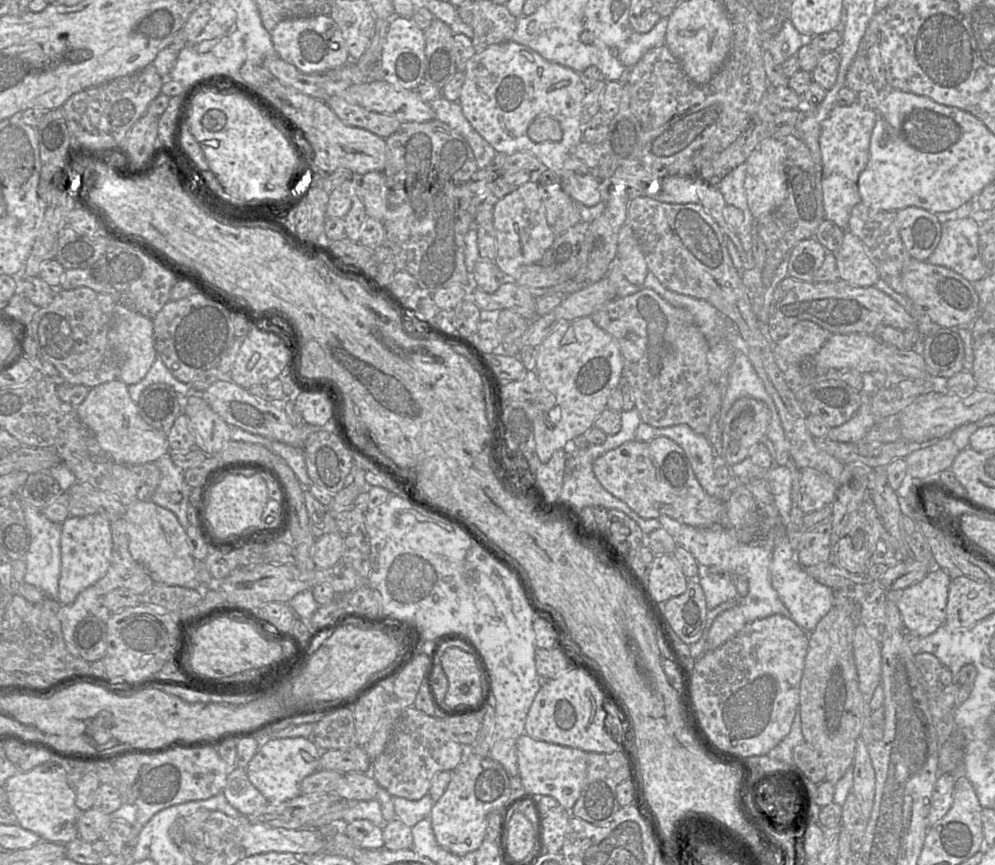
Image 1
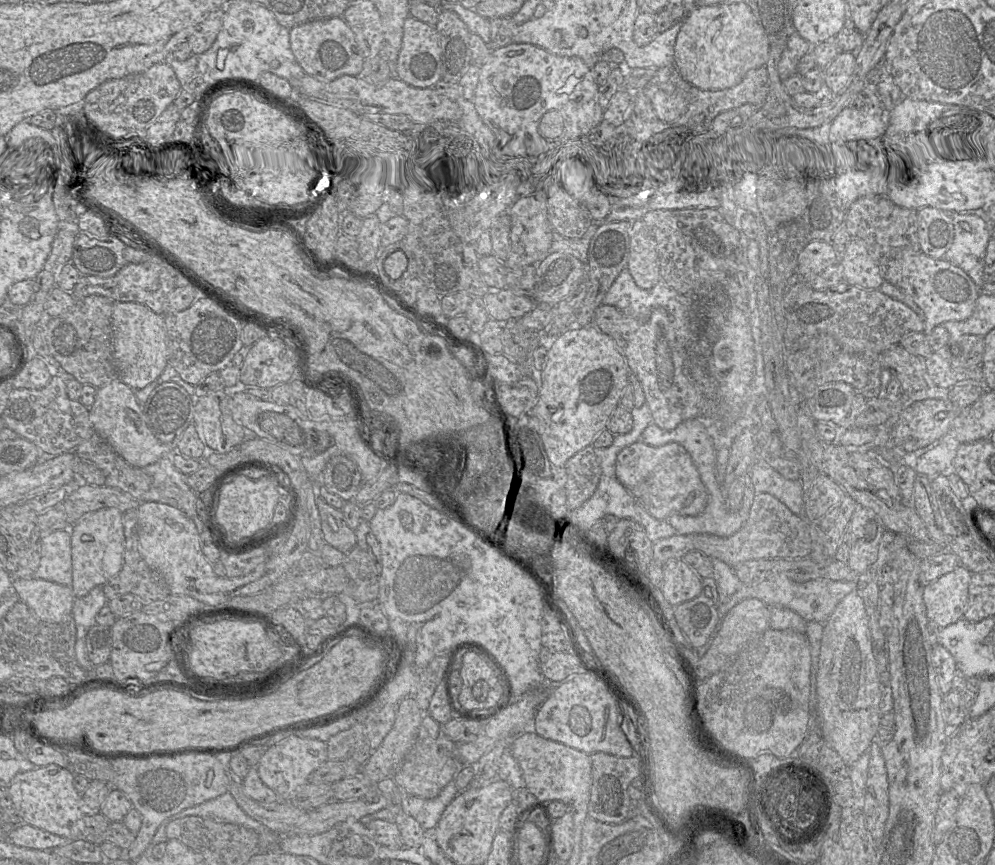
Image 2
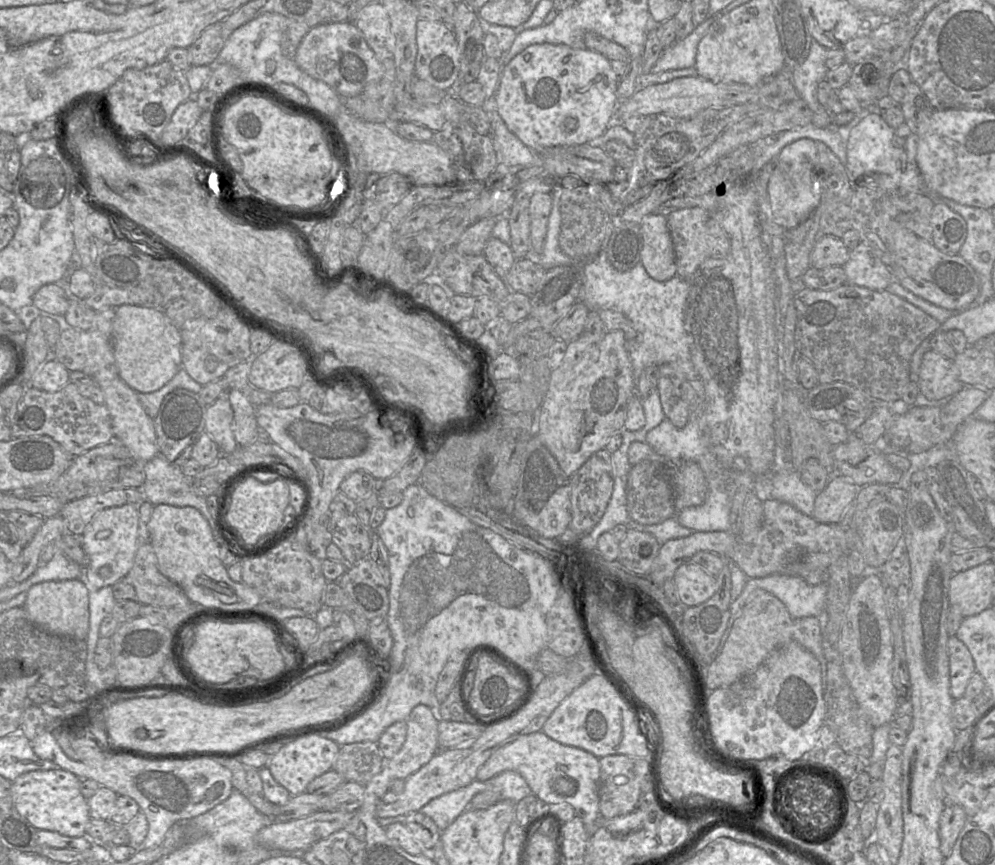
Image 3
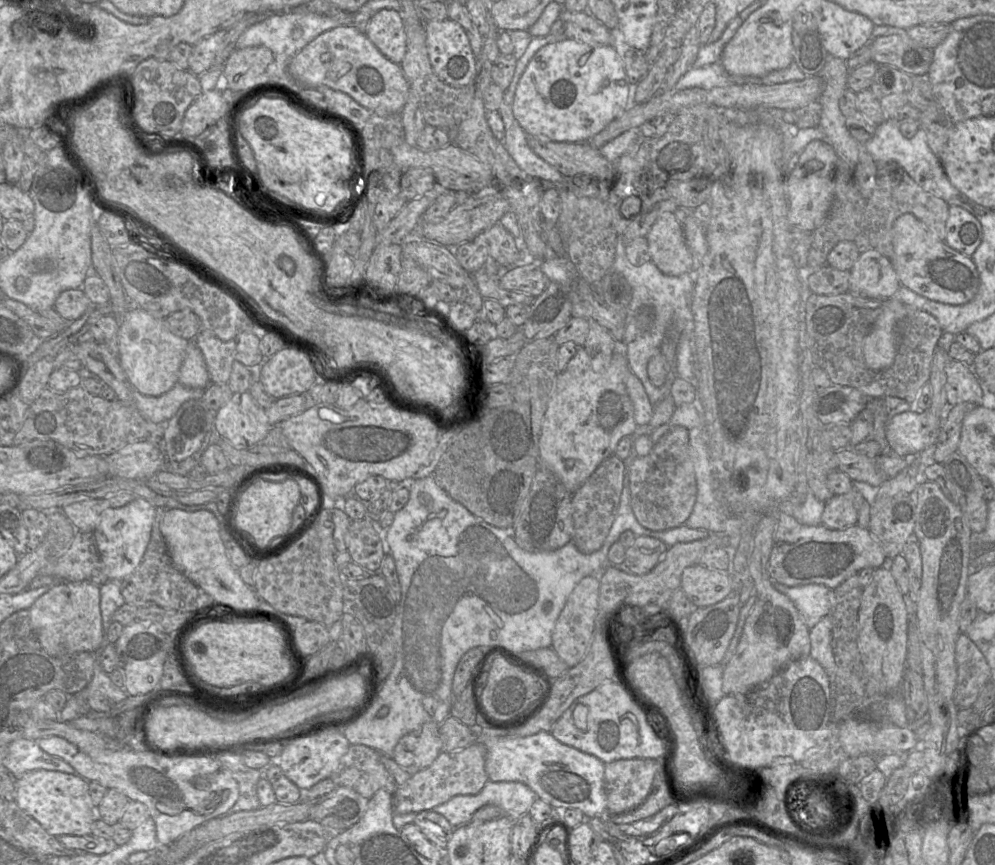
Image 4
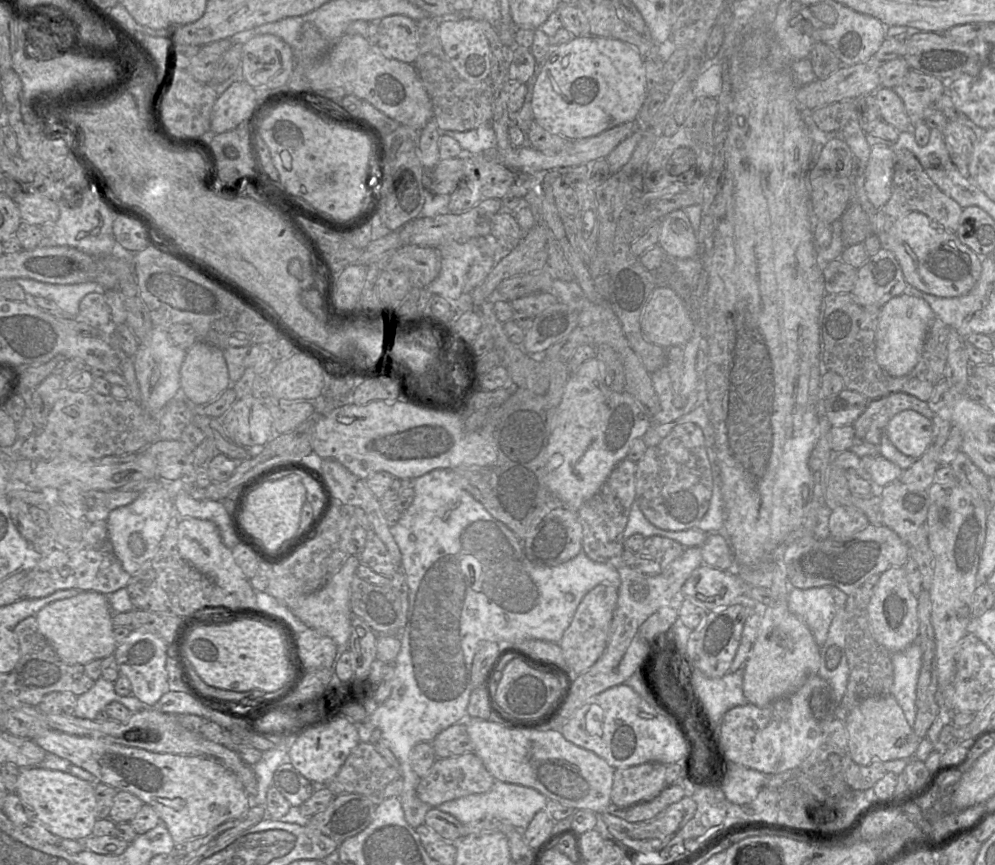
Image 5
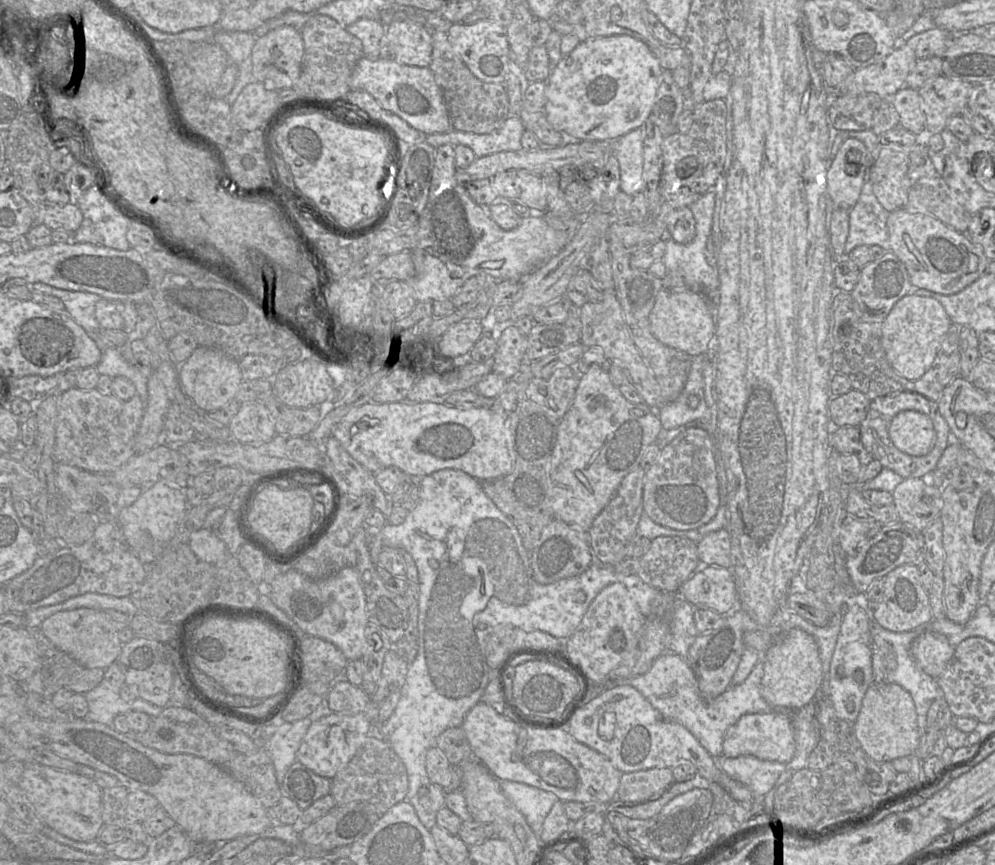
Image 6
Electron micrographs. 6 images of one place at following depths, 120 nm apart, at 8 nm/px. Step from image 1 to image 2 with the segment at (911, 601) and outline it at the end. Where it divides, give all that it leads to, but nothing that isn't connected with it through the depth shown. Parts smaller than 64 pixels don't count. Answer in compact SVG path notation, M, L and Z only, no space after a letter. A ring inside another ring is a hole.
M963 566L942 575L923 588L928 618L944 628L964 617L973 573Z

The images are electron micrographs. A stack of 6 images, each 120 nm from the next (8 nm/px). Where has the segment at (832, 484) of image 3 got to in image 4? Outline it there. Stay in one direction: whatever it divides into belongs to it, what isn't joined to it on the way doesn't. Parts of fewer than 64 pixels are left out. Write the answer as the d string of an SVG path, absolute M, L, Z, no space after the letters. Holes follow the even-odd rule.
M855 488L845 494L833 495L824 505L821 525L829 529L845 529L858 522L862 494Z

